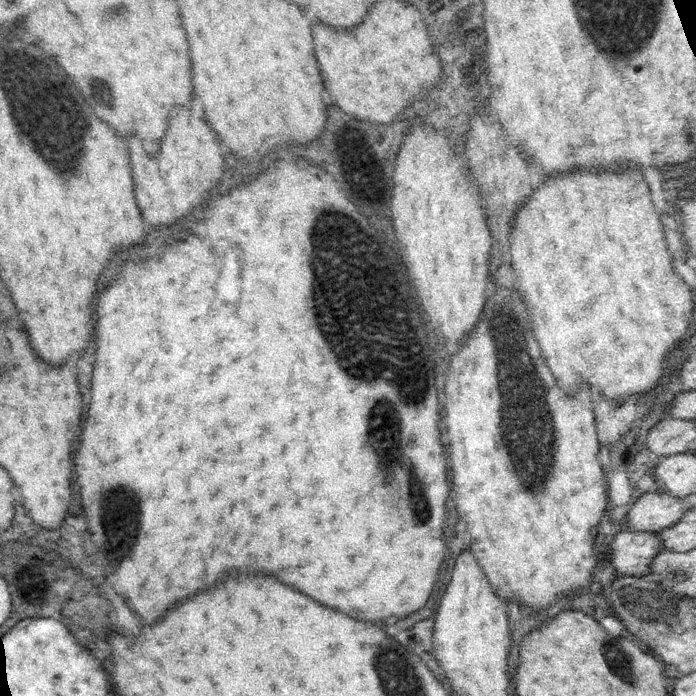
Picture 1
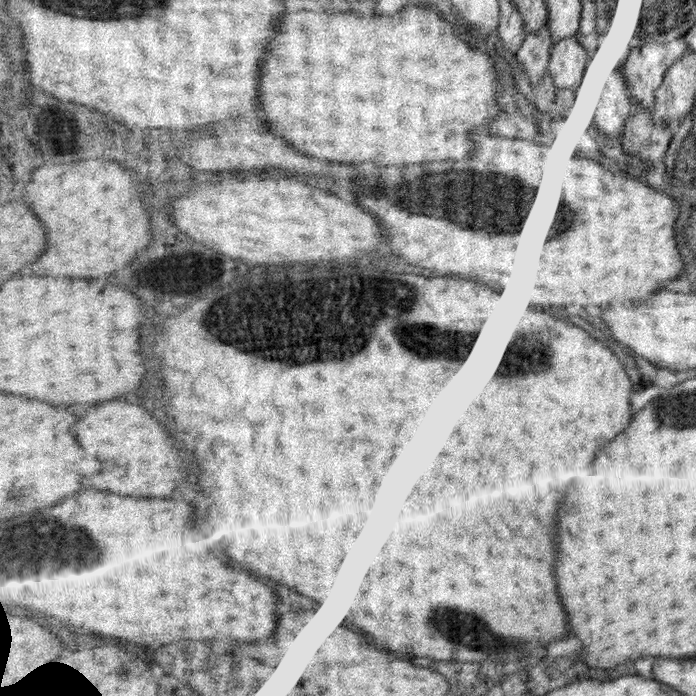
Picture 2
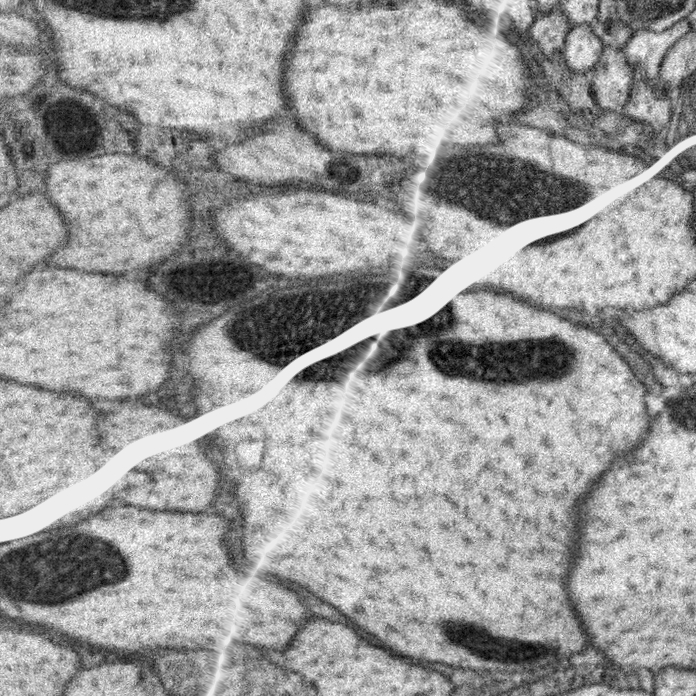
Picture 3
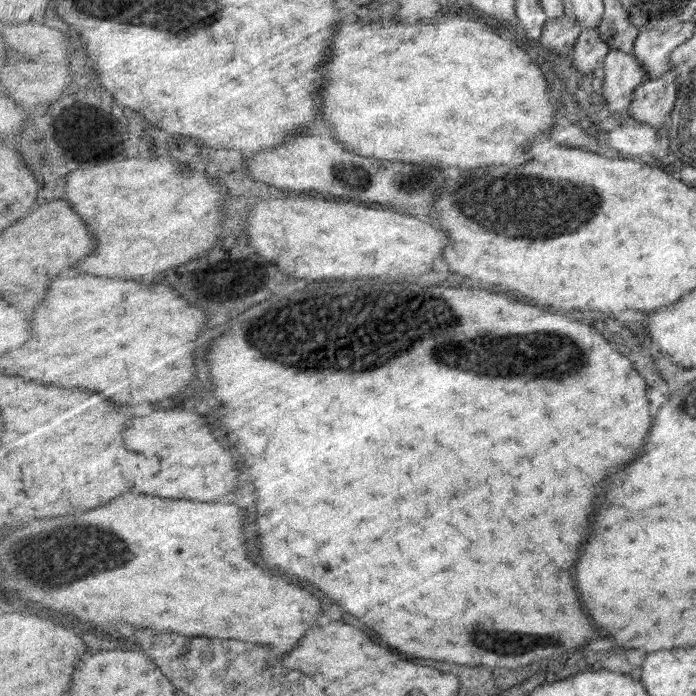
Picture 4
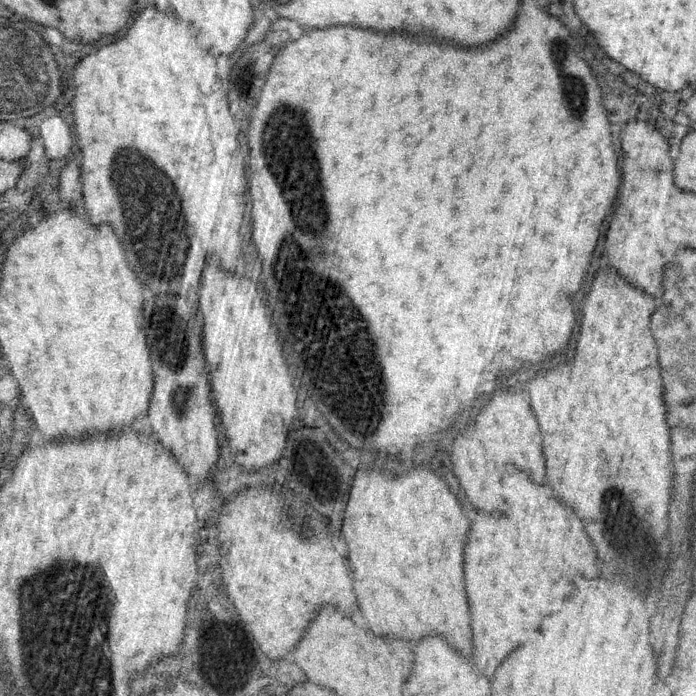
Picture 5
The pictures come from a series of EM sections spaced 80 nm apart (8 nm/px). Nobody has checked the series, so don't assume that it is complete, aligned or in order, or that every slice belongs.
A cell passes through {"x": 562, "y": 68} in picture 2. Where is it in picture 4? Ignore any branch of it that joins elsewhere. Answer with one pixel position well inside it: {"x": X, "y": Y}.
{"x": 592, "y": 51}

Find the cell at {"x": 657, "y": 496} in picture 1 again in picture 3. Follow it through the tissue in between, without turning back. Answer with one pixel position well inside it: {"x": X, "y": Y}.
{"x": 613, "y": 86}

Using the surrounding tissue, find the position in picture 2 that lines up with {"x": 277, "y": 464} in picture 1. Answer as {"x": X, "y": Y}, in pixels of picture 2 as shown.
{"x": 443, "y": 460}

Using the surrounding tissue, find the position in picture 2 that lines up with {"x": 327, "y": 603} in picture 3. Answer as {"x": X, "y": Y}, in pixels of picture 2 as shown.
{"x": 317, "y": 596}

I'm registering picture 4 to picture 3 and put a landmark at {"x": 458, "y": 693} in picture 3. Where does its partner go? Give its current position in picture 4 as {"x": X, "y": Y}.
{"x": 451, "y": 687}

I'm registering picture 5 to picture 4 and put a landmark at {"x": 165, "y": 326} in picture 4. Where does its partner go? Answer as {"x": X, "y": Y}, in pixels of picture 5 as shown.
{"x": 387, "y": 528}

